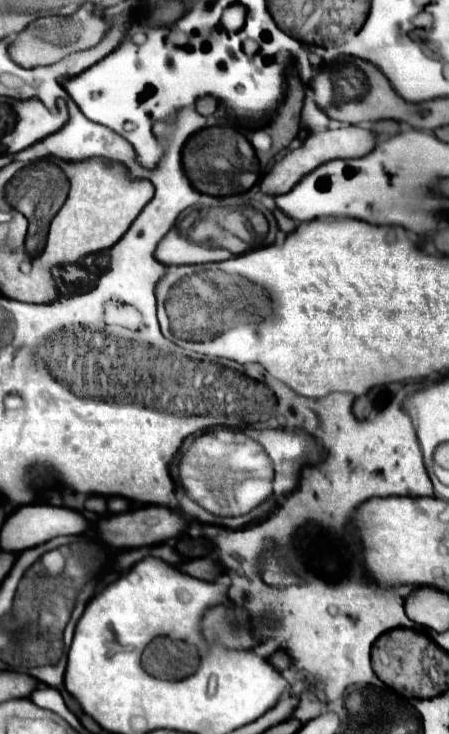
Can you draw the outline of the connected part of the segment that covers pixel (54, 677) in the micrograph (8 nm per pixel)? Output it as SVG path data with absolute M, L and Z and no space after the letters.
M63 655L57 665L47 665L47 667L31 669L31 675L37 677L39 681L47 683L49 687L61 687L63 673L65 673L65 663L67 663L67 655Z

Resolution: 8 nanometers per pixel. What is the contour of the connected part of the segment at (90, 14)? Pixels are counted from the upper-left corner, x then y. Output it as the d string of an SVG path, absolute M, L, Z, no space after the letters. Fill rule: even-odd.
M85 3L83 7L77 9L77 13L69 15L69 17L51 15L51 17L39 17L35 21L31 21L9 43L9 57L15 63L19 63L19 67L25 67L25 69L39 67L39 65L53 65L53 63L57 63L59 59L63 59L69 53L93 47L93 43L101 41L105 31L107 31L107 25L105 25L103 17L97 15L97 11L95 11L95 7L91 3ZM75 23L77 23L77 29L75 29Z

